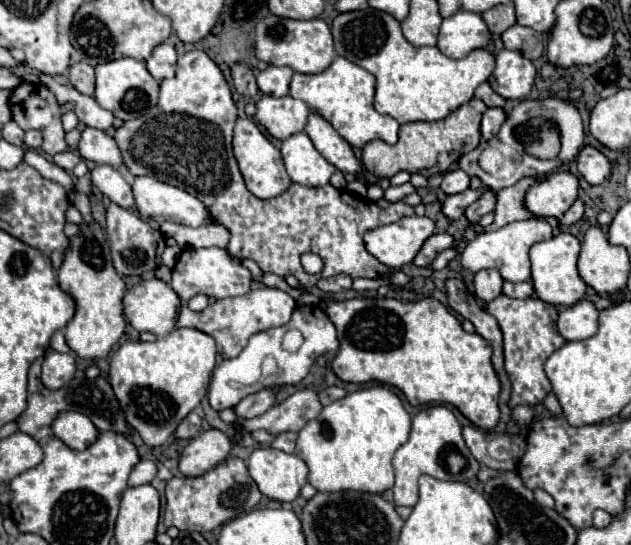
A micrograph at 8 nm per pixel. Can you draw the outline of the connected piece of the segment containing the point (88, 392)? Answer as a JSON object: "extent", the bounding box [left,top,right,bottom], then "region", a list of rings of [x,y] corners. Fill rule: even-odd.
{"extent":[16,359,132,435],"region":[[[36,359],[30,365],[30,373],[28,373],[28,407],[26,411],[16,419],[18,423],[18,431],[34,435],[38,429],[42,427],[50,427],[52,421],[64,413],[64,411],[78,411],[84,413],[88,417],[92,417],[92,423],[98,427],[98,431],[118,431],[118,433],[130,433],[132,429],[124,423],[124,413],[120,411],[118,403],[116,403],[116,395],[110,387],[110,383],[102,377],[90,381],[90,379],[72,379],[70,383],[66,383],[64,387],[50,391],[42,385],[40,381],[40,359]],[[92,401],[92,403],[90,403]]]}

